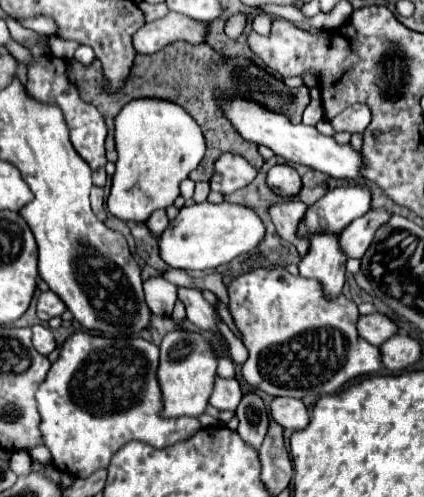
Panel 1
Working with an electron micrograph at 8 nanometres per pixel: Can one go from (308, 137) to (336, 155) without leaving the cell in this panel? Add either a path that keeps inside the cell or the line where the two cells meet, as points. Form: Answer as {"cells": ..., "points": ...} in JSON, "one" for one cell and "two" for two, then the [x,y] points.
{"cells":"one","points":[[323,146]]}

